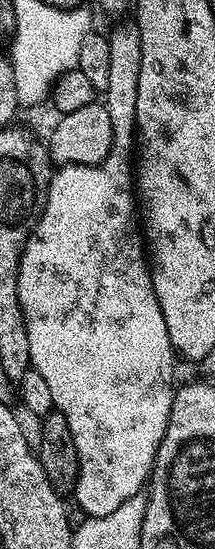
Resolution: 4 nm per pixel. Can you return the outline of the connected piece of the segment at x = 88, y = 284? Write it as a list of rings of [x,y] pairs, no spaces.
[[[128,22],[128,24],[118,25],[113,32],[110,32],[108,36],[108,45],[110,46],[110,82],[108,82],[102,90],[102,103],[110,114],[110,122],[112,123],[112,148],[106,154],[106,158],[97,164],[66,164],[57,167],[55,171],[53,171],[52,181],[48,184],[48,193],[46,194],[46,202],[44,203],[44,209],[40,215],[40,220],[36,223],[35,228],[33,228],[32,235],[29,236],[28,240],[24,243],[24,249],[20,255],[20,265],[18,266],[18,302],[22,306],[22,314],[26,322],[26,334],[30,338],[31,371],[42,374],[43,380],[48,384],[50,394],[54,397],[54,402],[52,403],[53,409],[62,414],[66,414],[66,426],[70,426],[70,434],[72,435],[72,441],[76,447],[76,459],[78,461],[76,479],[74,481],[74,497],[76,496],[76,504],[84,511],[83,515],[85,517],[111,514],[113,510],[118,510],[118,506],[122,506],[122,502],[126,502],[126,498],[134,498],[134,494],[145,491],[146,485],[152,474],[152,463],[158,454],[158,446],[166,434],[166,426],[170,418],[172,397],[174,395],[174,383],[172,384],[172,360],[174,361],[174,353],[172,351],[172,343],[170,342],[170,334],[166,334],[166,318],[162,318],[162,306],[158,306],[158,298],[154,294],[152,269],[146,255],[146,244],[142,239],[142,228],[138,223],[138,204],[134,199],[134,137],[136,134],[136,107],[138,106],[138,70],[142,70],[142,46],[140,45],[140,35],[138,34],[135,23]]]

